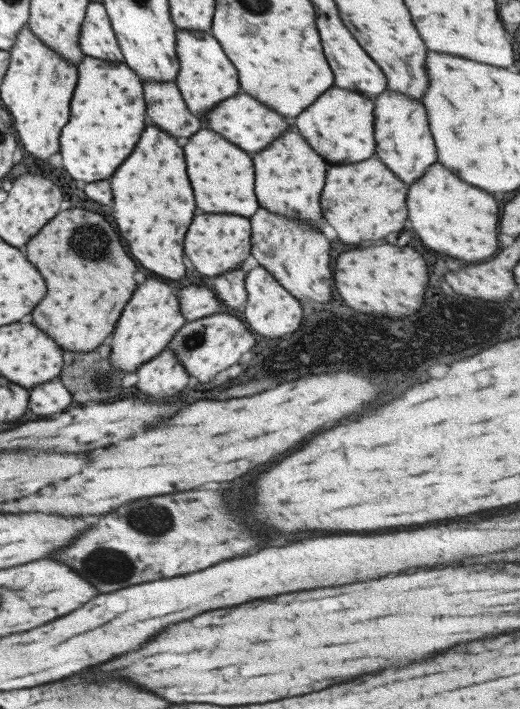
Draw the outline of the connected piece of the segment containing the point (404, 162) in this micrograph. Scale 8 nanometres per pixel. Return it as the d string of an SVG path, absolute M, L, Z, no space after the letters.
M389 90L381 92L373 104L375 154L408 187L436 161L436 148L427 128L424 106L419 100L413 102L403 94L389 94Z

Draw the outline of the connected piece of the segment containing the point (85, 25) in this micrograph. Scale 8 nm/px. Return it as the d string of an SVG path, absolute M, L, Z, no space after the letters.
M88 2L80 24L77 44L84 56L122 62L123 56L101 2Z

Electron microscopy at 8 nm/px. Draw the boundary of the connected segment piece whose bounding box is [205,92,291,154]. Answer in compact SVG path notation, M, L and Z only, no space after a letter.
M243 92L235 94L235 96L229 98L227 102L221 102L221 104L217 106L217 110L211 108L211 112L207 112L207 114L209 114L209 118L205 121L209 122L209 127L212 131L220 134L225 140L233 142L233 144L239 146L241 150L251 152L251 154L261 152L261 150L263 150L265 146L269 146L275 138L279 138L285 130L291 128L290 121L285 122L287 118L281 118L279 114L275 114L275 112L269 110L269 108L265 108L263 104L259 104L257 100L249 98L249 96L243 94Z

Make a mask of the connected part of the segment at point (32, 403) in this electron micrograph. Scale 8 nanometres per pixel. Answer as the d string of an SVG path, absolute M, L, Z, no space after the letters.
M57 380L32 386L29 392L29 410L37 416L63 412L71 404L71 393Z

